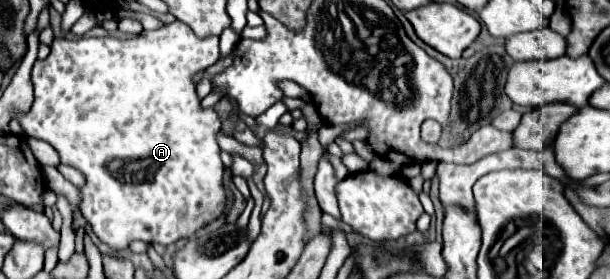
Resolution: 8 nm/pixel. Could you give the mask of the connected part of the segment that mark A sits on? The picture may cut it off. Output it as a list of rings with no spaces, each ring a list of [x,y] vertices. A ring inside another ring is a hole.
[[[173,21],[171,25],[165,25],[155,31],[143,31],[137,37],[129,39],[117,39],[117,37],[81,37],[81,39],[63,39],[55,37],[51,43],[51,53],[43,61],[35,61],[31,79],[35,87],[35,101],[33,107],[27,115],[19,115],[17,121],[23,125],[25,133],[35,139],[43,139],[49,145],[55,147],[55,151],[61,157],[61,163],[71,165],[79,169],[85,177],[85,185],[79,187],[81,193],[81,203],[79,211],[83,219],[87,221],[89,229],[99,237],[101,243],[109,245],[113,251],[123,251],[129,249],[131,241],[149,241],[149,243],[161,243],[161,245],[171,245],[177,243],[183,237],[191,237],[211,221],[215,221],[223,211],[227,203],[227,195],[223,189],[223,163],[219,157],[219,145],[217,145],[217,133],[221,129],[221,119],[213,107],[203,109],[201,99],[197,97],[193,75],[211,67],[219,59],[219,37],[207,37],[199,39],[185,23]]]

